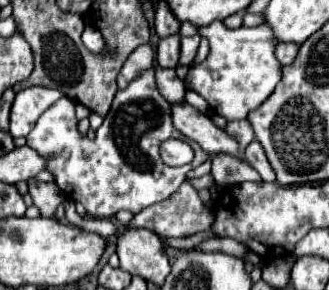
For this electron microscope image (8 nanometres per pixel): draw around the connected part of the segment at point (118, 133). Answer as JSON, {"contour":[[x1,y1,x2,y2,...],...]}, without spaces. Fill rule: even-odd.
{"contour":[[141,71,125,89,115,93,109,115,97,131,97,137,89,141,77,131,77,117,73,101,69,97,53,103,37,121,35,129,27,135,27,145,41,155,51,155,47,169,55,175,59,189,73,201,81,201,91,217,113,217,121,209,133,213,159,203,173,195,185,181,187,173,209,157,199,151,197,143,183,139,195,151,195,157,185,167,169,167,161,161,159,147,165,139,183,137,171,121,171,105,163,99,155,85,155,71]]}

